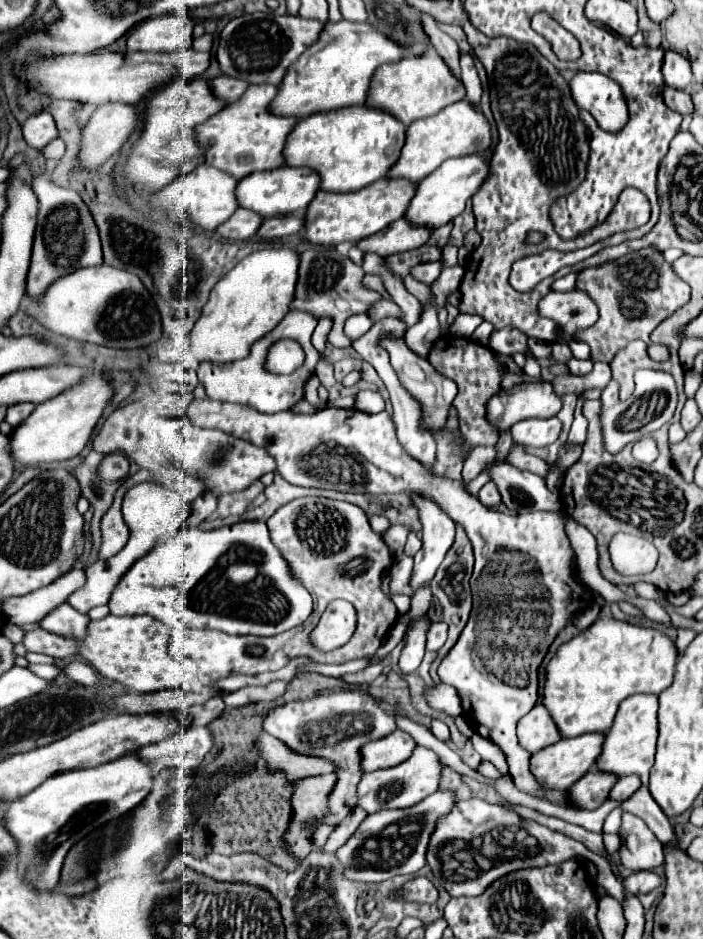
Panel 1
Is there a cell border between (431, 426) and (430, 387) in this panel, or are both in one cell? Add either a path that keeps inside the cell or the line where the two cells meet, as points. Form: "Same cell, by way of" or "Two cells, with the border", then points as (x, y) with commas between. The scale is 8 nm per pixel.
Same cell, by way of (430, 407)

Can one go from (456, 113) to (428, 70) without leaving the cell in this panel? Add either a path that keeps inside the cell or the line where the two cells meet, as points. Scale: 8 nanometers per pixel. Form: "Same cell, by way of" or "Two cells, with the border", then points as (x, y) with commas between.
Two cells, with the border (406, 127), (421, 118), (434, 116), (443, 108), (465, 99)

